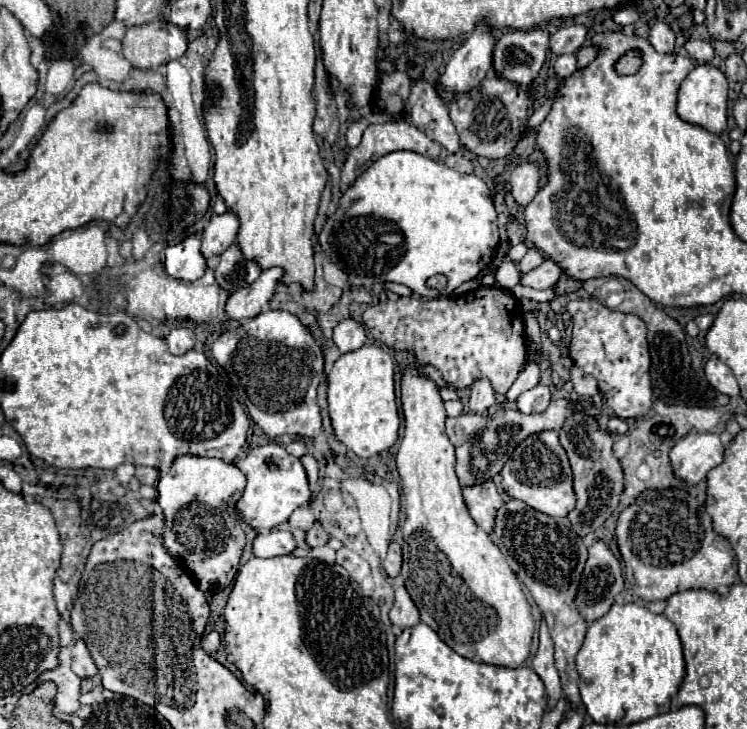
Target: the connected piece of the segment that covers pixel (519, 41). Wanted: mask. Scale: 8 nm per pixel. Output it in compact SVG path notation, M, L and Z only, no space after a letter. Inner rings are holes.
M533 27L529 31L505 33L493 53L493 69L517 83L529 87L537 77L549 51L549 31L545 27Z

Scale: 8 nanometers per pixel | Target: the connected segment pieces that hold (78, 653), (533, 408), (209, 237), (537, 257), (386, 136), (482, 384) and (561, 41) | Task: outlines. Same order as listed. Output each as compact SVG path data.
M77 639L75 647L73 647L73 671L79 677L95 677L97 675L97 665L85 645L85 641Z
M537 385L517 397L517 407L521 413L541 413L547 409L551 401L551 389L545 385Z
M229 209L223 215L213 215L207 223L207 227L203 229L203 245L201 245L201 253L209 259L213 255L223 253L237 237L237 229L239 229L239 219L237 215Z
M531 247L529 251L527 251L527 255L519 261L519 269L521 269L521 273L529 273L531 269L535 269L535 267L539 267L541 263L545 261L545 257L543 257L543 253L539 251L539 249L535 249L535 247Z
M397 121L397 123L383 123L383 125L369 125L363 133L363 141L359 147L349 149L349 157L343 165L341 171L341 179L343 183L349 187L353 185L353 181L365 171L369 169L369 165L373 165L373 161L381 159L385 153L393 153L393 151L415 151L421 153L429 159L437 159L441 153L441 145L437 145L433 139L429 139L423 131L419 131L415 125L409 125L407 121Z
M477 379L471 385L471 395L469 395L469 409L473 413L487 411L495 403L495 391L489 379Z
M563 25L551 35L551 51L557 55L563 53L577 53L587 39L587 27L585 25Z

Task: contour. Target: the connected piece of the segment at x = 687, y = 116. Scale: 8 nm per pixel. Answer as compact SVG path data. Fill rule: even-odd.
M709 63L697 65L681 83L679 99L677 99L677 115L691 125L699 125L709 133L719 135L727 127L727 91L729 91L727 79L721 69Z

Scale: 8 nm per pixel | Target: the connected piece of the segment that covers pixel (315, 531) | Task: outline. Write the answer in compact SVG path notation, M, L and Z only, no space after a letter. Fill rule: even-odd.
M317 521L309 531L307 531L307 545L309 547L319 547L325 545L329 541L329 535L325 533L325 529L321 529L321 523Z

